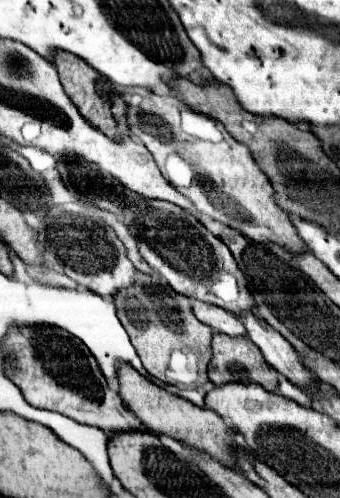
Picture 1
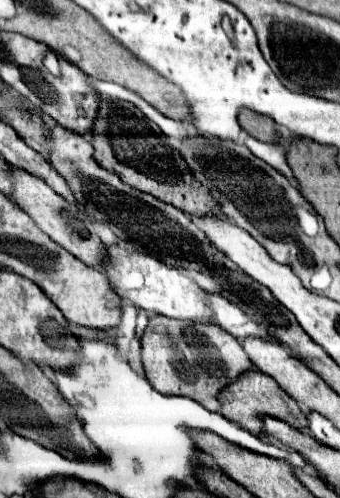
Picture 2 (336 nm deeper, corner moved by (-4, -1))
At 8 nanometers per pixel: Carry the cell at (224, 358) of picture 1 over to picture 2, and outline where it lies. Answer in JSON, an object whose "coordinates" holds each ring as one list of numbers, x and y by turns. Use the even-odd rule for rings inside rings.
{"coordinates":[[252,371,252,373,246,373,242,375,238,381,234,381,232,385,228,385,220,395,218,395,220,403,222,403,222,415,230,421,234,421,236,425,240,425,242,429,254,433,254,435,266,435,264,431,264,425,262,425,262,415,268,415,268,417,274,417,274,419,280,419,280,421,286,421,290,423,294,429,298,431,304,431,308,427,308,421,306,421,306,415,304,411,298,407,298,403,268,375,264,373,258,373,258,371]]}

